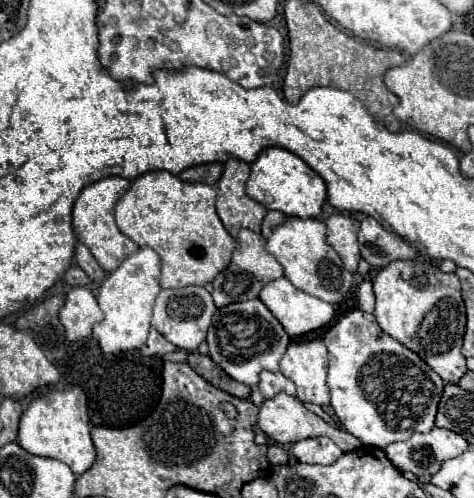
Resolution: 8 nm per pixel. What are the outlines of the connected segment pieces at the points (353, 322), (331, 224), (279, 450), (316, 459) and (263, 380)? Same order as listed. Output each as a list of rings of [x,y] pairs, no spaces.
[[[360,309],[350,311],[328,329],[323,341],[328,347],[330,363],[326,385],[330,389],[330,405],[338,417],[340,427],[358,437],[364,445],[380,449],[396,441],[406,441],[412,433],[426,433],[434,427],[436,407],[442,397],[444,381],[414,351],[386,335],[372,313],[364,313]]]
[[[336,213],[326,219],[328,225],[328,243],[338,251],[338,255],[344,261],[344,267],[354,273],[360,261],[360,249],[356,233],[360,229],[360,223],[348,215]]]
[[[270,445],[268,447],[268,461],[272,465],[282,465],[282,463],[288,463],[288,453],[284,447],[280,445]]]
[[[328,437],[302,439],[292,445],[292,453],[300,463],[318,463],[318,465],[332,465],[342,455],[340,447]]]
[[[262,371],[260,373],[260,383],[258,383],[258,391],[266,397],[272,399],[278,393],[288,393],[288,395],[296,395],[296,385],[284,377],[282,373],[272,373],[272,371]]]

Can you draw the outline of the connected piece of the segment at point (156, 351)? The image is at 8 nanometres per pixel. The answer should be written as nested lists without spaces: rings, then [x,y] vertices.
[[[150,329],[150,335],[148,335],[148,341],[142,345],[140,353],[146,355],[146,357],[152,357],[152,355],[164,355],[164,353],[170,353],[170,351],[176,351],[174,345],[170,345],[170,341],[166,341],[156,329]]]

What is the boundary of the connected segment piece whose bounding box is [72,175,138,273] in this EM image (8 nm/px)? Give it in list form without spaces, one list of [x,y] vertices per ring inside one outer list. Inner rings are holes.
[[[116,175],[104,177],[100,181],[86,185],[72,209],[72,225],[78,235],[78,241],[82,241],[92,251],[100,267],[108,273],[114,271],[128,255],[132,255],[138,249],[138,245],[130,237],[126,237],[114,223],[114,205],[126,193],[128,187],[130,187],[130,181],[124,177],[116,177]]]

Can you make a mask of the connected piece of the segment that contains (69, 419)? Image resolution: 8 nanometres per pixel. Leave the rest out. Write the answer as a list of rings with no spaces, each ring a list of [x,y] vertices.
[[[74,387],[70,391],[48,391],[36,397],[20,419],[18,445],[32,455],[52,457],[66,463],[76,475],[90,469],[96,459],[96,449],[90,439],[86,393],[80,387]]]

